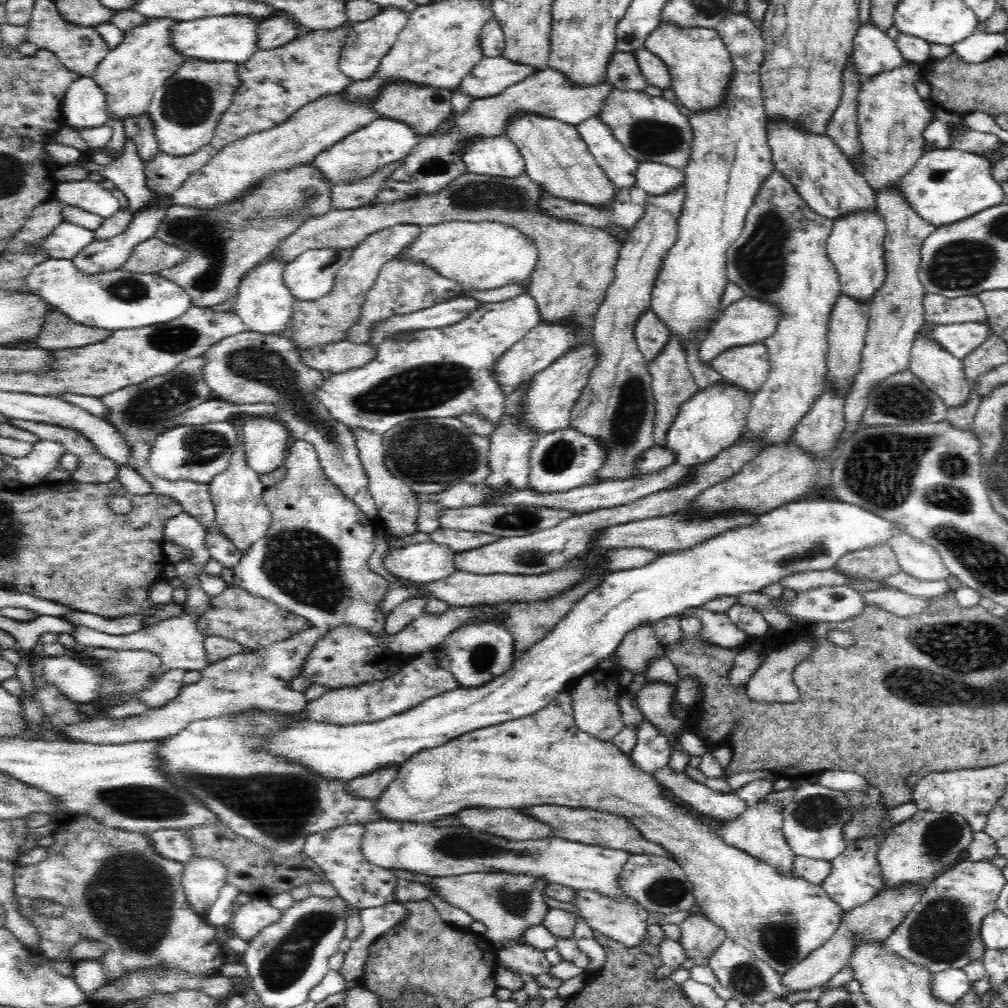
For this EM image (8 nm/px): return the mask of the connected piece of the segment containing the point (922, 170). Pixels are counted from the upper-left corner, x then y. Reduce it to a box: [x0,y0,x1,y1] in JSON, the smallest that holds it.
[894,149,1005,227]

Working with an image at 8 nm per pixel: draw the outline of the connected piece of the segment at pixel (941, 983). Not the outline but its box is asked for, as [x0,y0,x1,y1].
[932,967,970,1005]

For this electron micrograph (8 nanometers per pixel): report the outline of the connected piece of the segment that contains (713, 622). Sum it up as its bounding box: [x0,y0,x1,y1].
[686,606,750,648]

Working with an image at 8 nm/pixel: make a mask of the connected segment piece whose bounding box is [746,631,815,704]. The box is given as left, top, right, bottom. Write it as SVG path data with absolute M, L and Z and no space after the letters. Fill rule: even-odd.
M801 631L792 633L794 640L787 643L781 649L774 648L770 654L765 656L764 662L751 674L750 680L747 682L746 693L752 701L778 703L795 703L800 698L800 691L793 679L793 672L815 647L811 637L803 634Z

